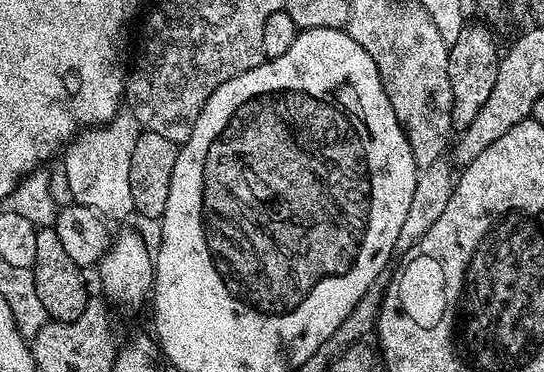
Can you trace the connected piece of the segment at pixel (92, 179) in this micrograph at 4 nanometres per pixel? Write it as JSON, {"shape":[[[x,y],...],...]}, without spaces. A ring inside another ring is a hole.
{"shape":[[[121,111],[104,127],[84,128],[67,145],[62,163],[72,200],[78,206],[91,207],[108,220],[123,219],[134,212],[129,184],[130,158],[141,131],[140,123],[131,112]]]}

